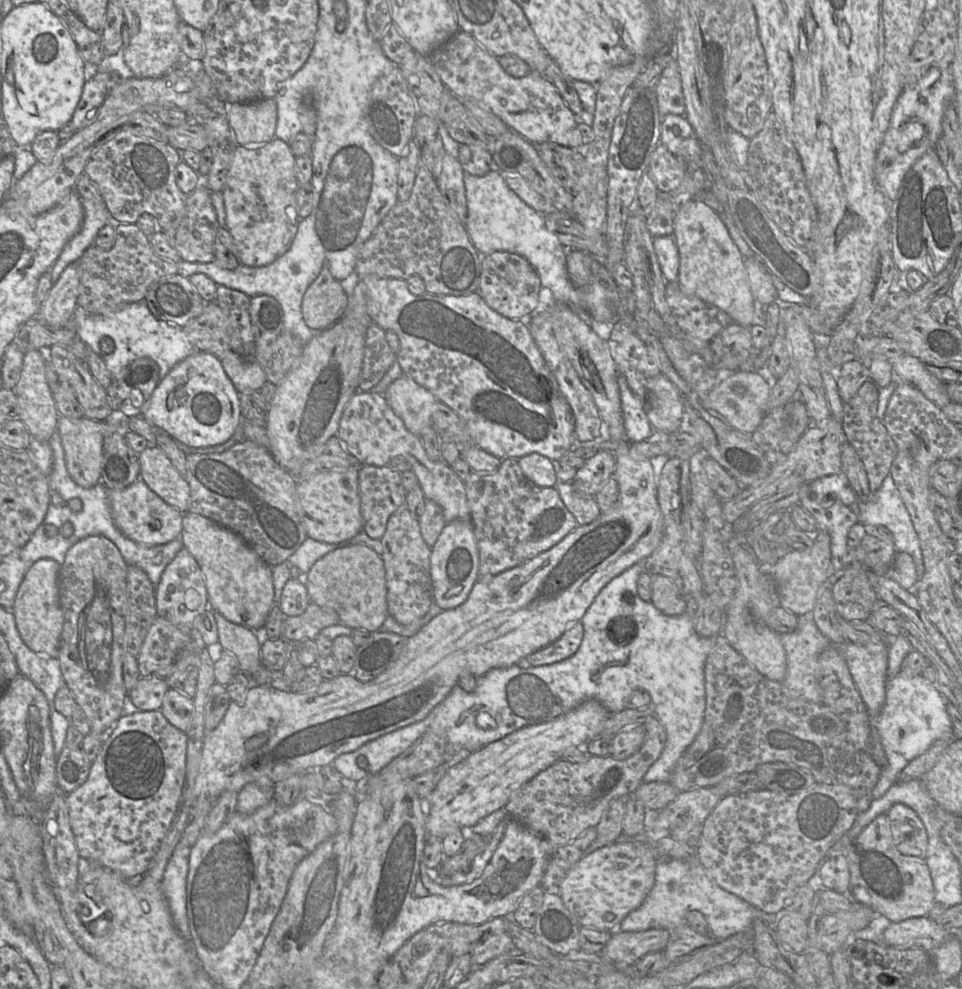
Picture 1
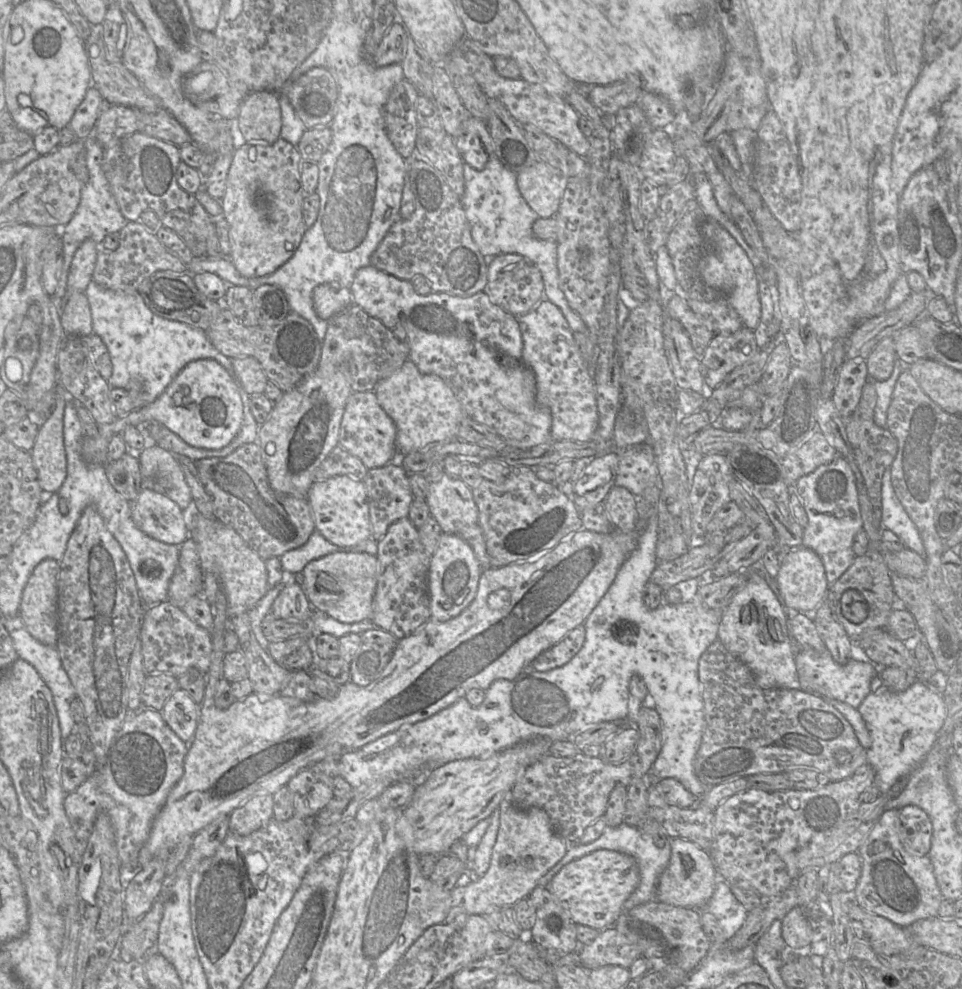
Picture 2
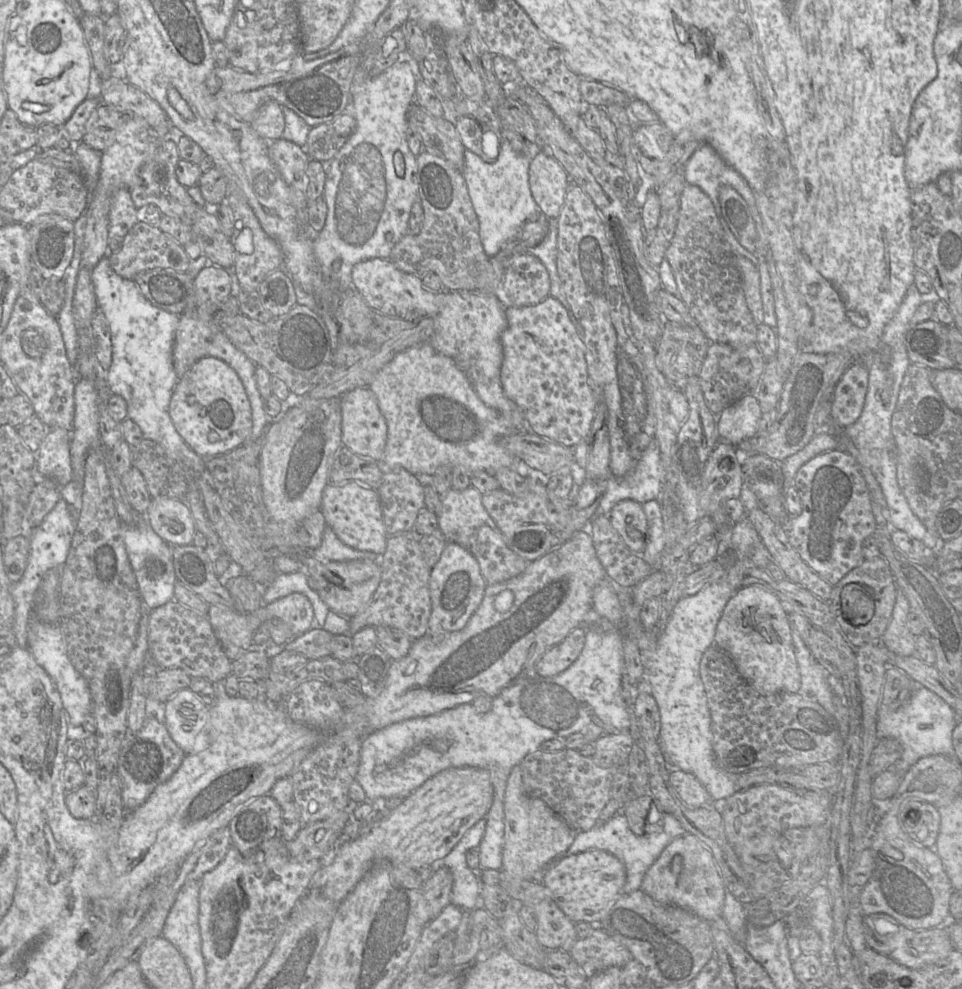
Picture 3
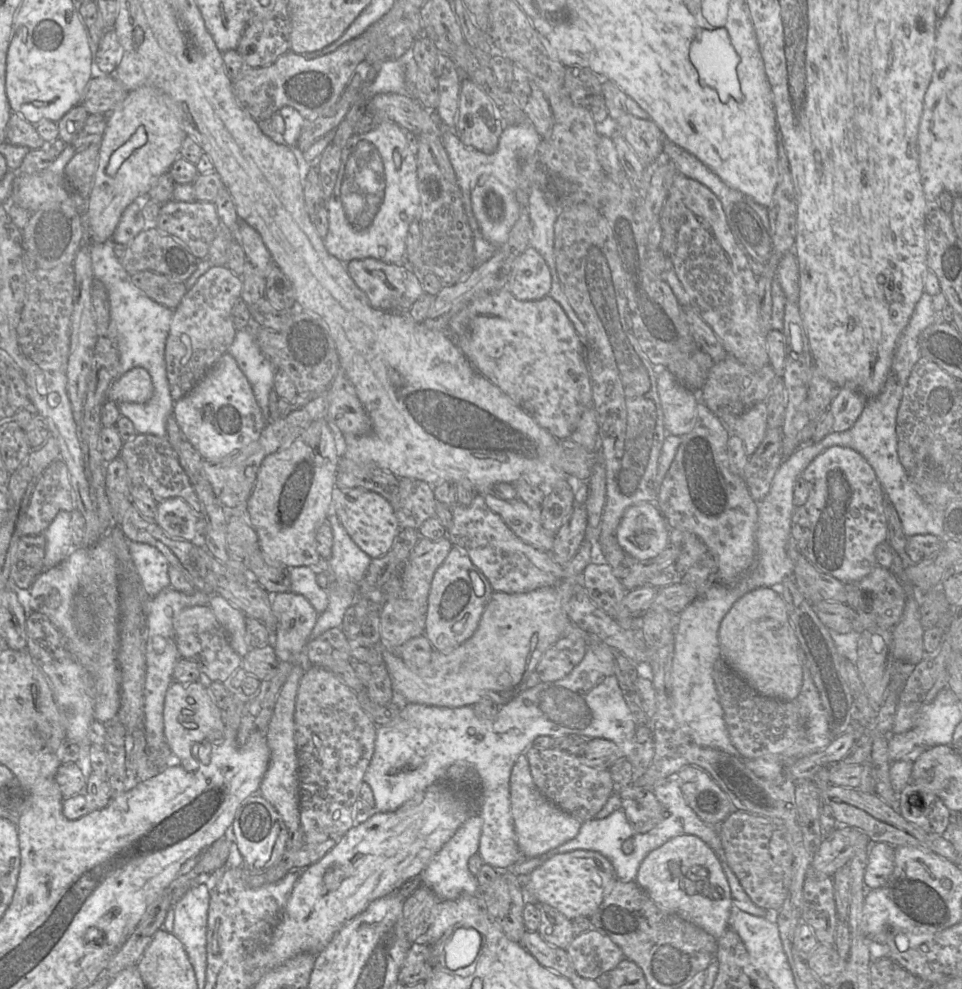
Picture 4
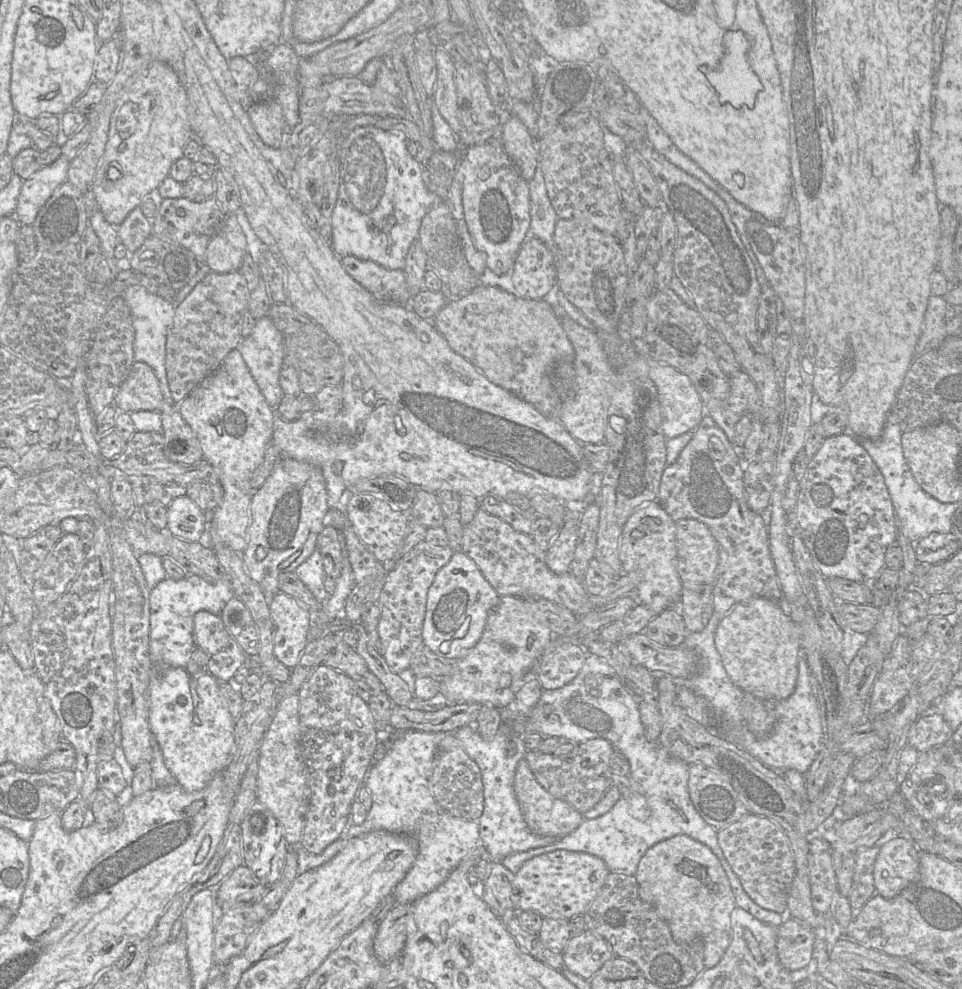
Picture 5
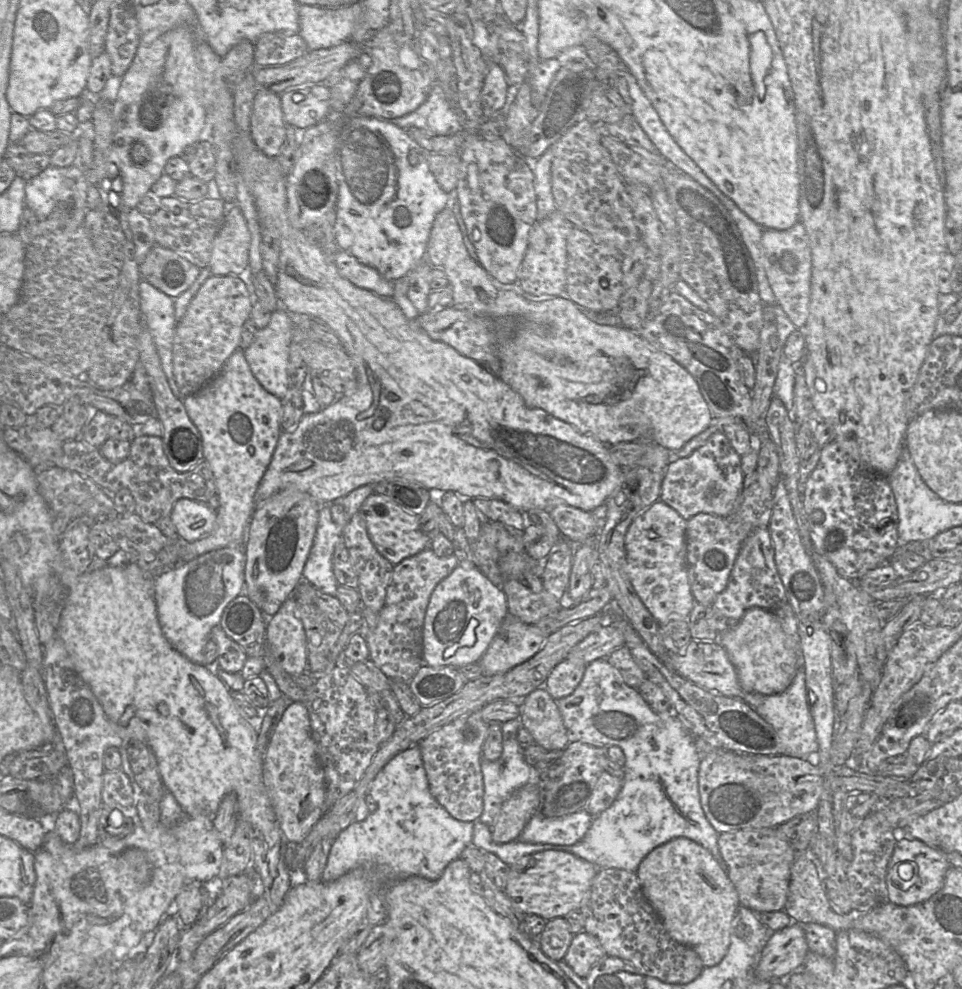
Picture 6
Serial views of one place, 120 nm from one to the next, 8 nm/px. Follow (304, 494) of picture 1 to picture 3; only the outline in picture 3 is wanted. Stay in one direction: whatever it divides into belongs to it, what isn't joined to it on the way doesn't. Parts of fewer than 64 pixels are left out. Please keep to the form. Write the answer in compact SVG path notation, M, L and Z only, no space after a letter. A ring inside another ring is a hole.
M348 481L340 485L328 484L322 493L320 511L326 525L342 543L359 551L384 554L388 535L376 490L356 481Z

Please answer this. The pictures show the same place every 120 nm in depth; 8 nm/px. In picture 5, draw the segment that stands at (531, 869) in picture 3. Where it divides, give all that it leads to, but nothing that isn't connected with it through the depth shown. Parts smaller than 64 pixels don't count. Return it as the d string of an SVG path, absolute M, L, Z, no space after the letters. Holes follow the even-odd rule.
M525 758L517 764L513 788L527 826L537 835L565 837L583 820L583 814L566 801L551 795L539 784Z

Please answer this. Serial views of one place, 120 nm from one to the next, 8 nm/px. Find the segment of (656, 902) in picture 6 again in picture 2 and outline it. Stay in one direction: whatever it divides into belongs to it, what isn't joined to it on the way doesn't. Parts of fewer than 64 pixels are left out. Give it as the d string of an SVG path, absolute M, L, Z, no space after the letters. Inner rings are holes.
M682 838L670 840L670 849L669 864L659 877L656 899L668 905L703 909L720 880L709 852Z

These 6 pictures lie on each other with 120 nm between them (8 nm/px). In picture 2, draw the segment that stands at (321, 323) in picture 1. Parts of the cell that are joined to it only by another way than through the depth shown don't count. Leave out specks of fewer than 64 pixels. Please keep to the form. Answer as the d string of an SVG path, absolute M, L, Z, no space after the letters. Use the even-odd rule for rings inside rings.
M330 284L316 286L312 299L316 315L327 321L353 304L349 288L334 288Z

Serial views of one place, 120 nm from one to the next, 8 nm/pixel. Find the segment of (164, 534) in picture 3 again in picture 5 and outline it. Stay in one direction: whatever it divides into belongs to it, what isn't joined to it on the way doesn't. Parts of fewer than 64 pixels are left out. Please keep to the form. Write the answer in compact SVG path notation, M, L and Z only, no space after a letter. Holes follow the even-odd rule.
M187 496L173 499L167 508L167 531L187 541L198 542L207 524L204 511Z

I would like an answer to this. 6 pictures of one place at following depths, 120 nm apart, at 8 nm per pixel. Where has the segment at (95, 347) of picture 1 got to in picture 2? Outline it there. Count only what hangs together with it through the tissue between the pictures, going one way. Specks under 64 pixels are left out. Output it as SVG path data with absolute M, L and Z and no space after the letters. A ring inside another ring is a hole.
M91 280L87 286L85 294L90 304L93 333L97 334L102 339L102 341L107 346L110 354L110 358L112 362L112 374L108 379L109 385L111 386L111 388L124 388L128 390L131 397L133 397L134 409L138 409L140 407L143 407L155 401L161 395L161 393L169 386L169 384L172 382L175 376L188 363L199 359L198 355L192 355L192 349L193 349L192 347L197 347L198 345L200 345L200 342L198 341L198 339L196 340L196 337L190 334L190 333L193 333L194 327L179 321L168 320L154 314L145 304L139 292L124 292L124 291L111 290L111 289L101 287L95 281Z

